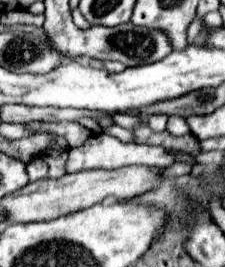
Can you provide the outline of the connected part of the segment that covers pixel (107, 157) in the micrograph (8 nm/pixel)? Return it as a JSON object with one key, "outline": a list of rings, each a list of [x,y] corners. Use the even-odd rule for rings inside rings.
{"outline":[[[90,135],[84,145],[68,149],[66,173],[76,173],[80,169],[118,169],[126,165],[141,164],[151,167],[170,167],[175,162],[174,153],[164,147],[150,147],[150,145],[136,145],[136,143],[122,143],[110,135]]]}

